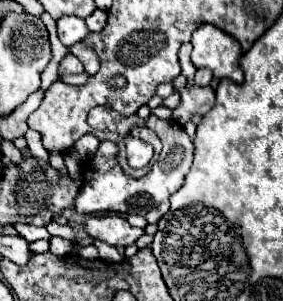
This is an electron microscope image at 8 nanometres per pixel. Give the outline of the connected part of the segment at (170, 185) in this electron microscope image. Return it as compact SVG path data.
M151 115L149 127L155 129L159 139L163 141L163 151L159 155L159 161L151 167L151 171L139 179L129 177L127 173L123 173L123 169L117 163L119 147L113 141L101 141L97 153L85 161L83 185L73 203L73 209L77 213L99 213L99 211L115 211L121 215L135 213L145 217L147 223L157 223L169 211L169 195L183 185L183 179L191 167L193 141L185 133L185 129L173 119L163 121Z

